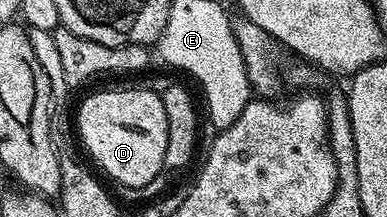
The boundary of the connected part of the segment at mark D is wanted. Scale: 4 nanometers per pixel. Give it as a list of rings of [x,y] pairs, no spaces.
[[[98,90],[82,102],[76,118],[76,134],[82,137],[94,162],[114,182],[138,190],[164,170],[164,148],[168,148],[168,116],[164,116],[162,95],[155,90]]]

